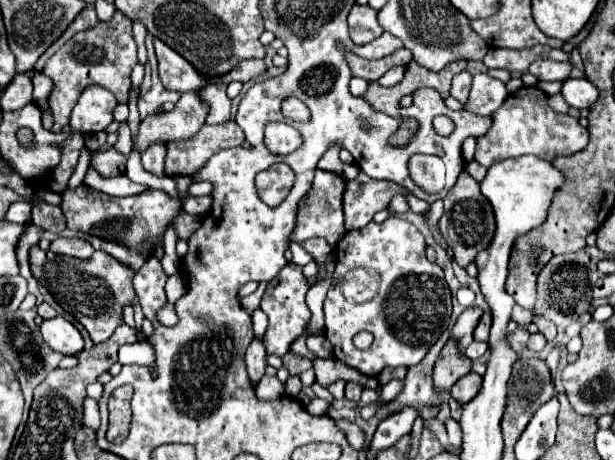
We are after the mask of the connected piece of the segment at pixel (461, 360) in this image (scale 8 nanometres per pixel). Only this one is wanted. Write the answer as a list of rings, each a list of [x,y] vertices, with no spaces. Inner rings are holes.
[[[448,339],[432,371],[436,393],[448,391],[460,377],[468,375],[470,371],[472,371],[472,361],[458,349],[458,339]]]

